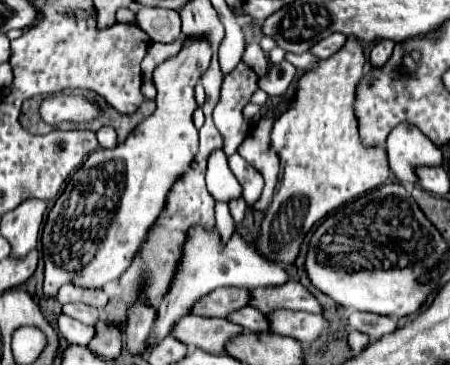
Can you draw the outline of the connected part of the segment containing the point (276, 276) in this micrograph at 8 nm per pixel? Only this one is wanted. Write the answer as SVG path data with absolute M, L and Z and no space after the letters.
M217 229L211 233L191 233L191 241L183 245L183 261L179 261L179 273L175 273L175 281L171 283L171 289L163 297L161 305L157 307L157 317L153 323L153 331L149 335L147 347L161 343L175 327L179 319L191 313L195 301L199 301L203 295L211 293L217 287L233 285L233 287L245 287L245 289L257 289L257 287L277 287L287 283L291 277L283 267L271 265L271 261L263 261L255 249L251 249L249 243L245 243L239 233L233 233L233 237L227 243L221 243Z

